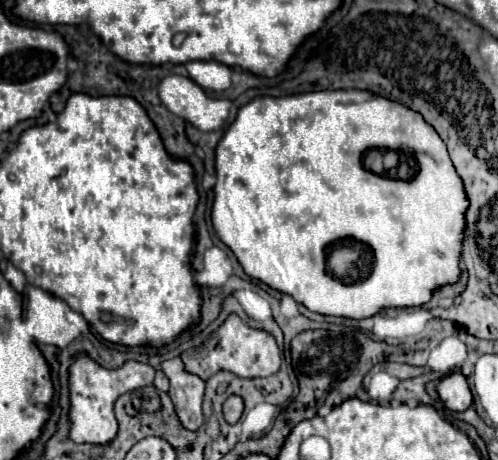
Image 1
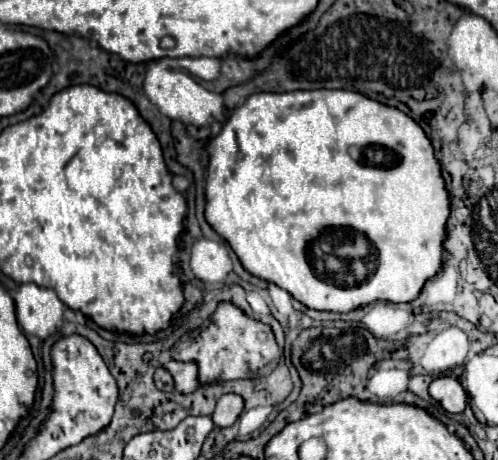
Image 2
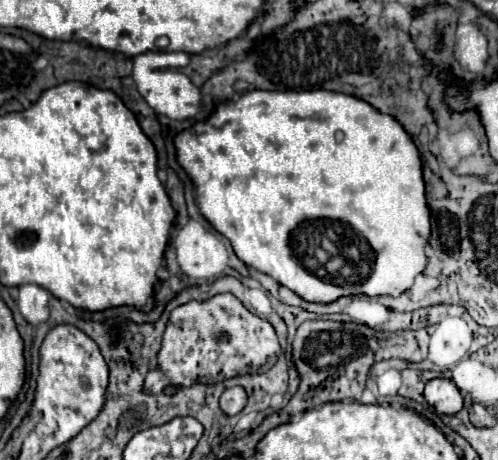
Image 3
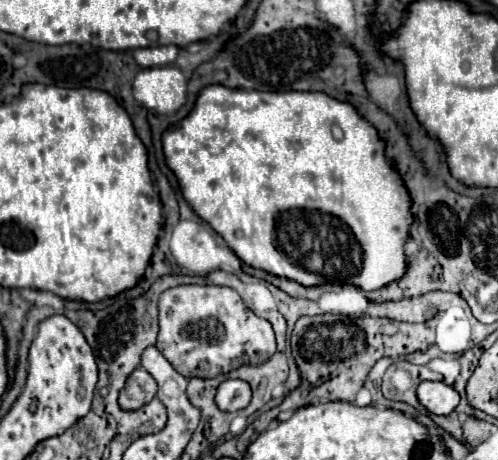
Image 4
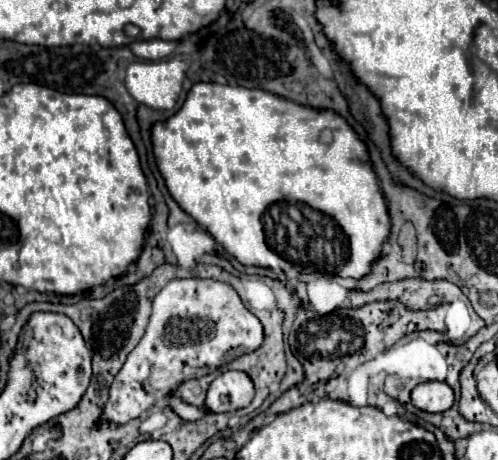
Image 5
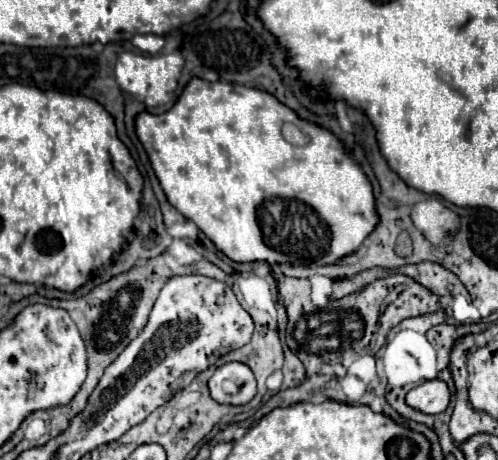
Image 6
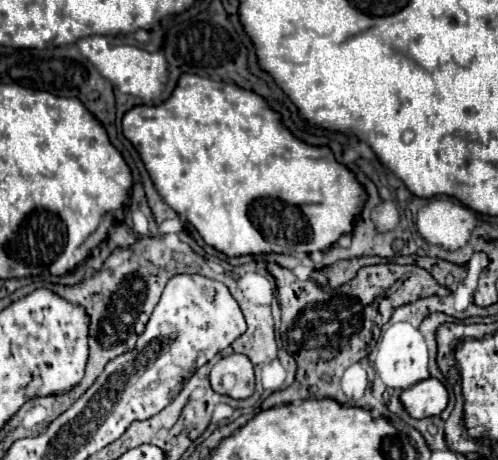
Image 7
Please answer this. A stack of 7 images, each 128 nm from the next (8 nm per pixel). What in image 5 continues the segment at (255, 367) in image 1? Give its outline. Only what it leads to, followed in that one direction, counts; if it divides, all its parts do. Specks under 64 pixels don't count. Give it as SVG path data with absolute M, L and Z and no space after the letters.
M186 278L168 282L154 298L150 324L140 344L130 352L124 368L110 384L110 400L104 418L124 424L144 414L144 402L154 404L176 390L184 380L202 378L242 354L258 350L264 342L264 326L246 310L230 284L218 280Z

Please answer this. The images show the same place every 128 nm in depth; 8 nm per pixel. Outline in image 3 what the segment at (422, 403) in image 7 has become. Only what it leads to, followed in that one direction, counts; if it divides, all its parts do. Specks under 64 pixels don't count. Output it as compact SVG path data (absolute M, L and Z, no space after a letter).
M448 378L430 380L424 388L424 398L440 414L456 414L464 406L458 386Z

